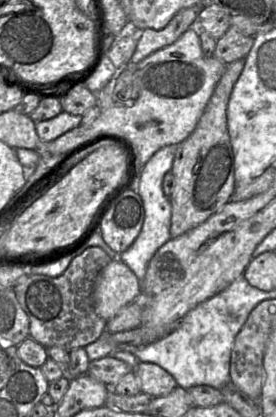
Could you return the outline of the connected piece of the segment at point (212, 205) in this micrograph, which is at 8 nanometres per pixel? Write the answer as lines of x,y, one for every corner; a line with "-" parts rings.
245,58
226,65
194,131
175,146
170,171
174,176
175,185
168,198
171,204
171,239
205,222
232,200
235,189
234,155
227,129
227,106
244,65

